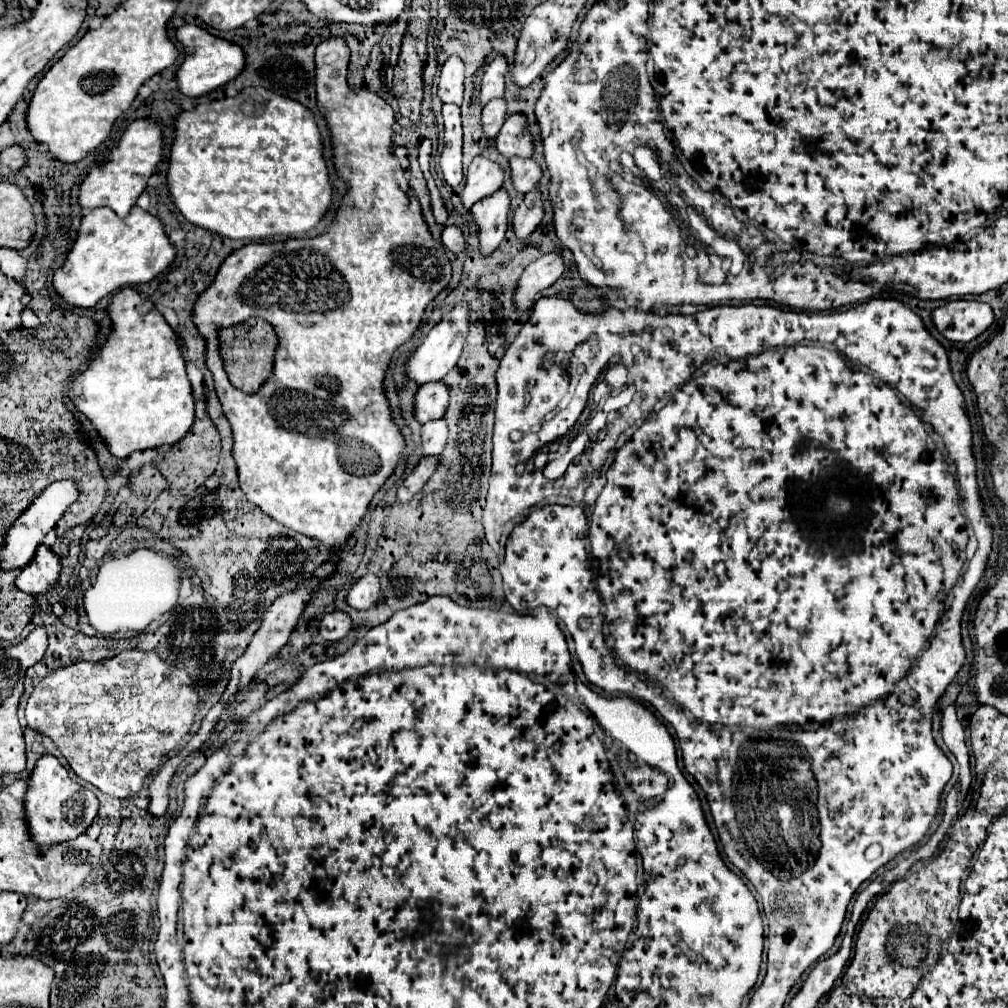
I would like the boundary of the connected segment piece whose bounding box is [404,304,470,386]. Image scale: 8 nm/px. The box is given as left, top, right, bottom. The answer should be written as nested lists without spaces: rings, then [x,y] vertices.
[[[458,304],[442,316],[442,322],[436,324],[428,332],[424,342],[406,360],[404,374],[406,374],[408,380],[416,382],[418,386],[428,384],[428,382],[440,382],[456,366],[456,362],[460,358],[460,352],[462,352],[462,346],[464,346],[464,340],[466,340],[466,334],[468,334],[468,314],[470,314],[468,306]]]

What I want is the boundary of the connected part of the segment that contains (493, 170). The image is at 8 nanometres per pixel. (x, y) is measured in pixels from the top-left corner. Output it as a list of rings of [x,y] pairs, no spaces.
[[[476,156],[468,166],[464,190],[460,194],[462,206],[470,210],[478,200],[492,196],[492,192],[498,192],[502,188],[502,180],[504,172],[496,162],[484,156]]]

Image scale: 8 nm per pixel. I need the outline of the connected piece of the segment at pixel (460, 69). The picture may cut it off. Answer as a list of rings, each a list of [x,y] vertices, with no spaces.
[[[450,56],[438,78],[438,98],[446,104],[462,104],[464,98],[464,62],[458,56]]]

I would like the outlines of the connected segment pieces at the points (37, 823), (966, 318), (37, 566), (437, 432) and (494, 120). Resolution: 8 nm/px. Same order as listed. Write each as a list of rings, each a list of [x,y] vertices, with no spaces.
[[[42,756],[30,774],[24,796],[24,818],[30,828],[30,838],[40,846],[62,844],[84,834],[96,816],[98,798],[88,788],[74,782],[56,756]]]
[[[952,300],[932,312],[932,324],[950,342],[974,340],[992,320],[992,308],[978,300]]]
[[[38,546],[34,560],[18,574],[16,586],[26,594],[46,594],[52,584],[58,582],[62,562],[60,558],[46,546]]]
[[[432,420],[422,426],[422,456],[438,456],[448,438],[446,420]]]
[[[490,100],[482,110],[482,132],[486,140],[498,136],[502,124],[506,120],[506,100]]]

